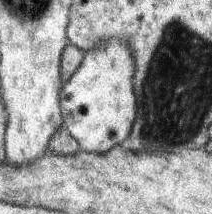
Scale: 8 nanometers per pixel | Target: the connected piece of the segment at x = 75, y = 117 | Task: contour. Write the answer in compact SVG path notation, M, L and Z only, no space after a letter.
M109 39L95 49L83 51L79 69L62 88L63 125L81 150L103 155L130 136L137 109L134 91L137 72L135 53L119 39Z

